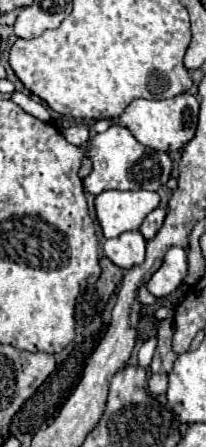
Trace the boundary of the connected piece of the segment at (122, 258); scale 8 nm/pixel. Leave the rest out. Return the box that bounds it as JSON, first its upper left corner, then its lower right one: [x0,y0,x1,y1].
[103,232,145,270]

